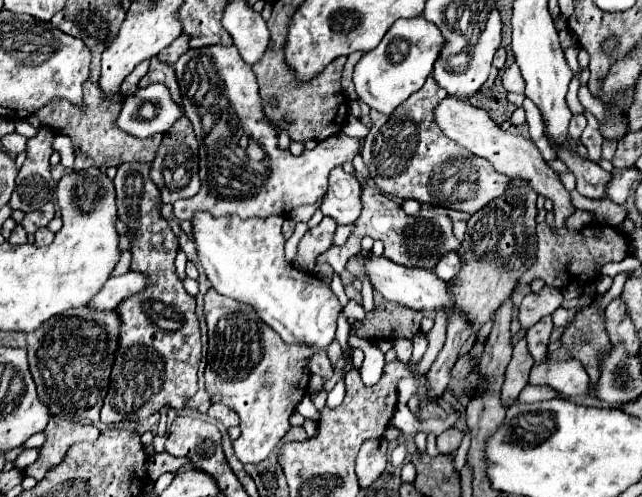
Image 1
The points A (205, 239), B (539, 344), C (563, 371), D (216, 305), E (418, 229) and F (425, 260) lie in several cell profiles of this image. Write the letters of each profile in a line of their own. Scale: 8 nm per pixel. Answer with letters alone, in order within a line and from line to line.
A
B
C
D
E F

